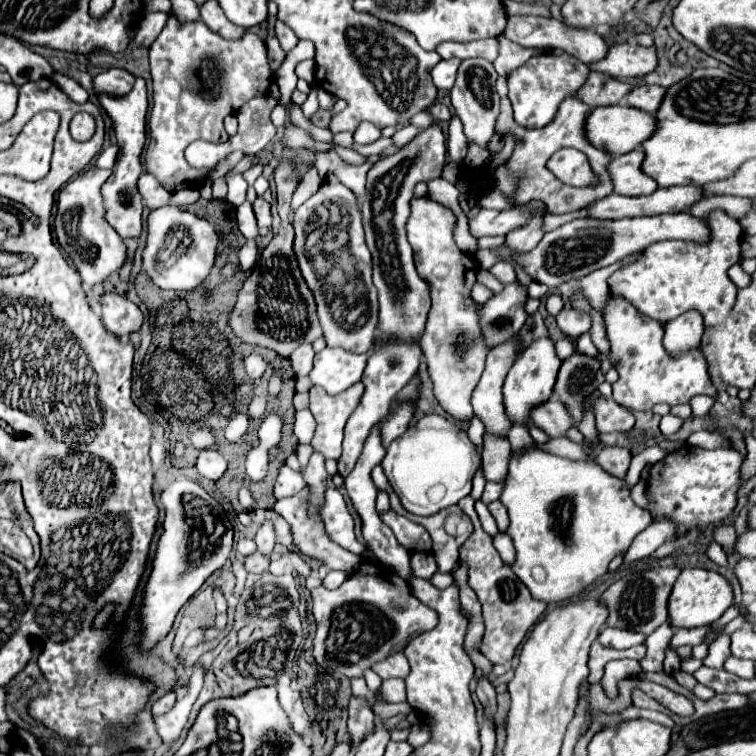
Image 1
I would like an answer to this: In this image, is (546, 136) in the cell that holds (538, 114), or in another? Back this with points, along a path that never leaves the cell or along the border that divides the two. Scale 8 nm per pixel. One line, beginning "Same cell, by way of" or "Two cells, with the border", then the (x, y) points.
Two cells, with the border (522, 126), (532, 129), (546, 127), (546, 125), (549, 125), (554, 120), (554, 117), (556, 117), (556, 113), (558, 111)

